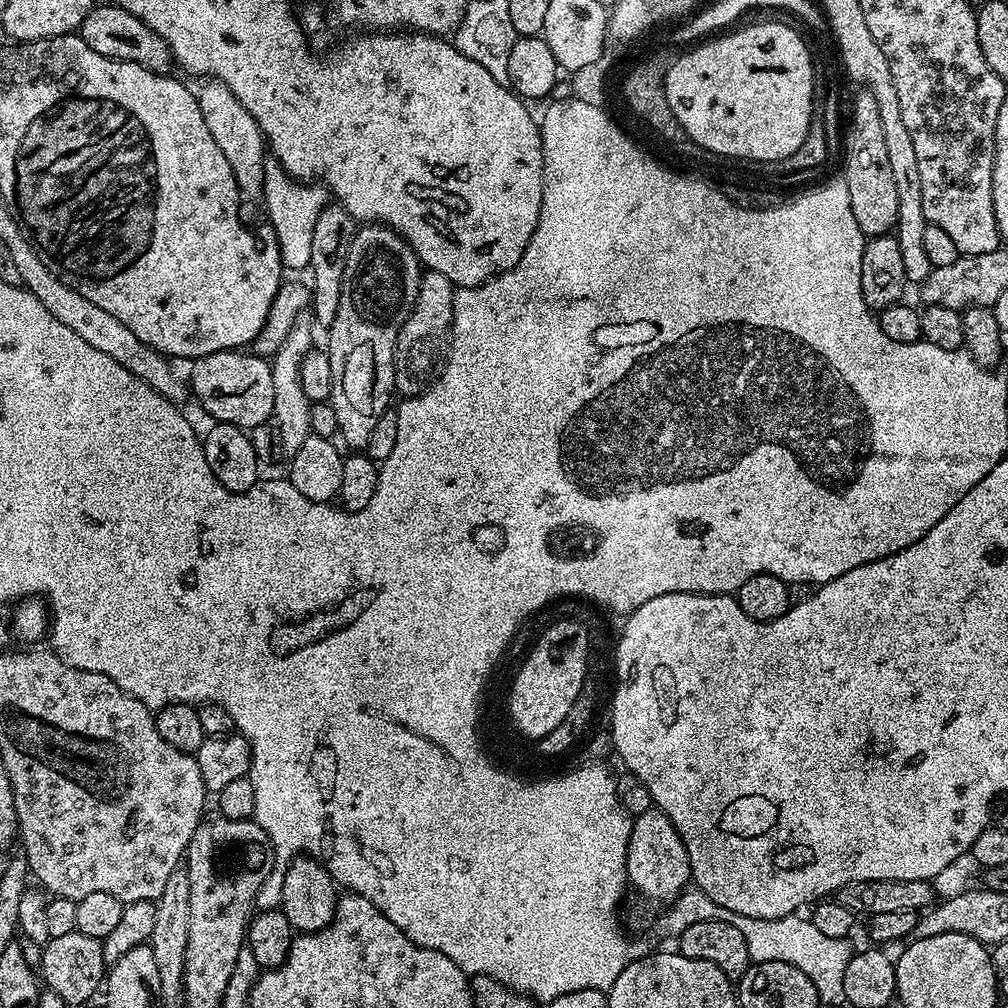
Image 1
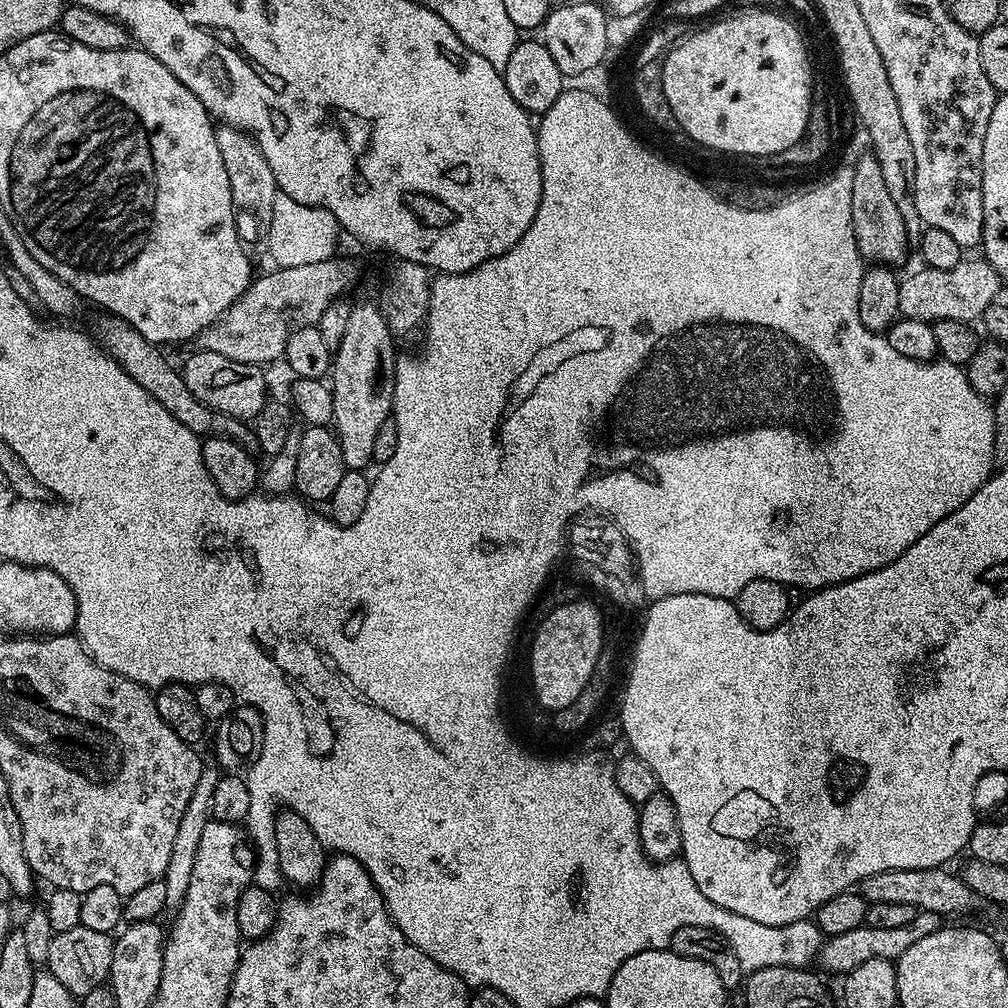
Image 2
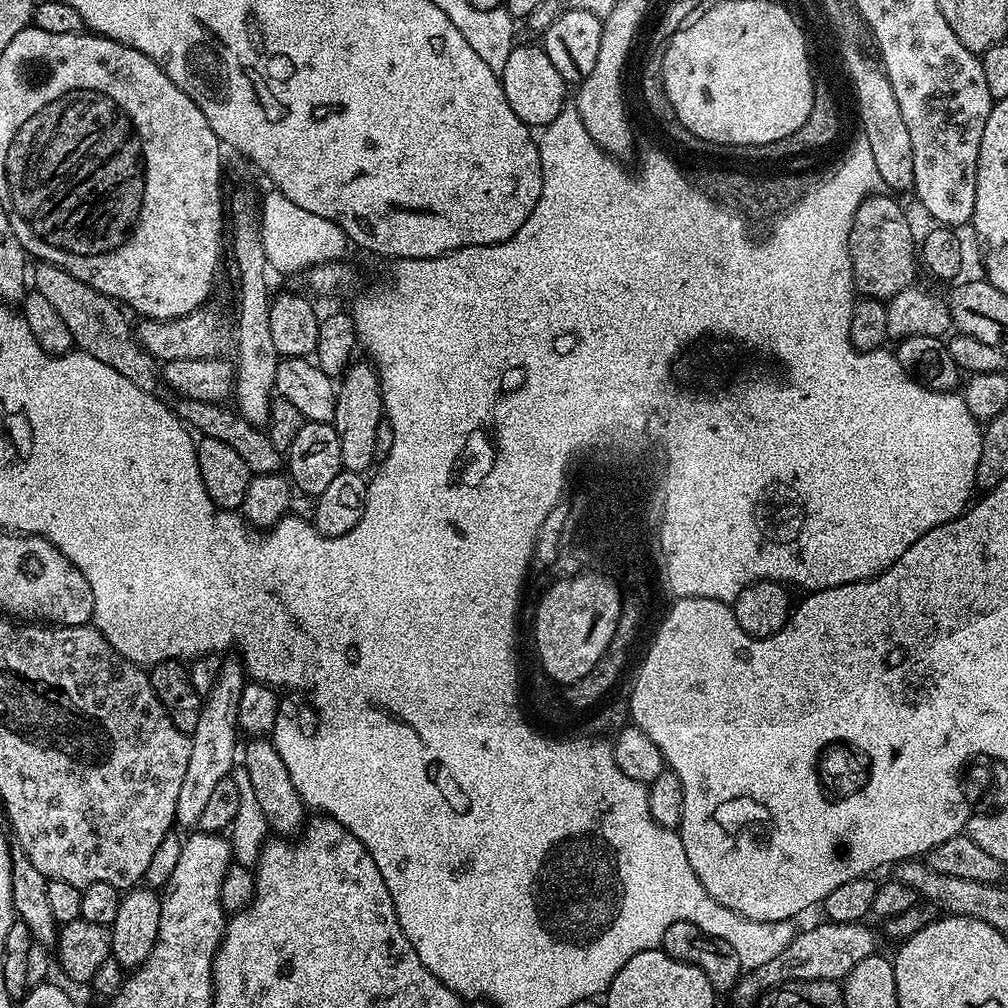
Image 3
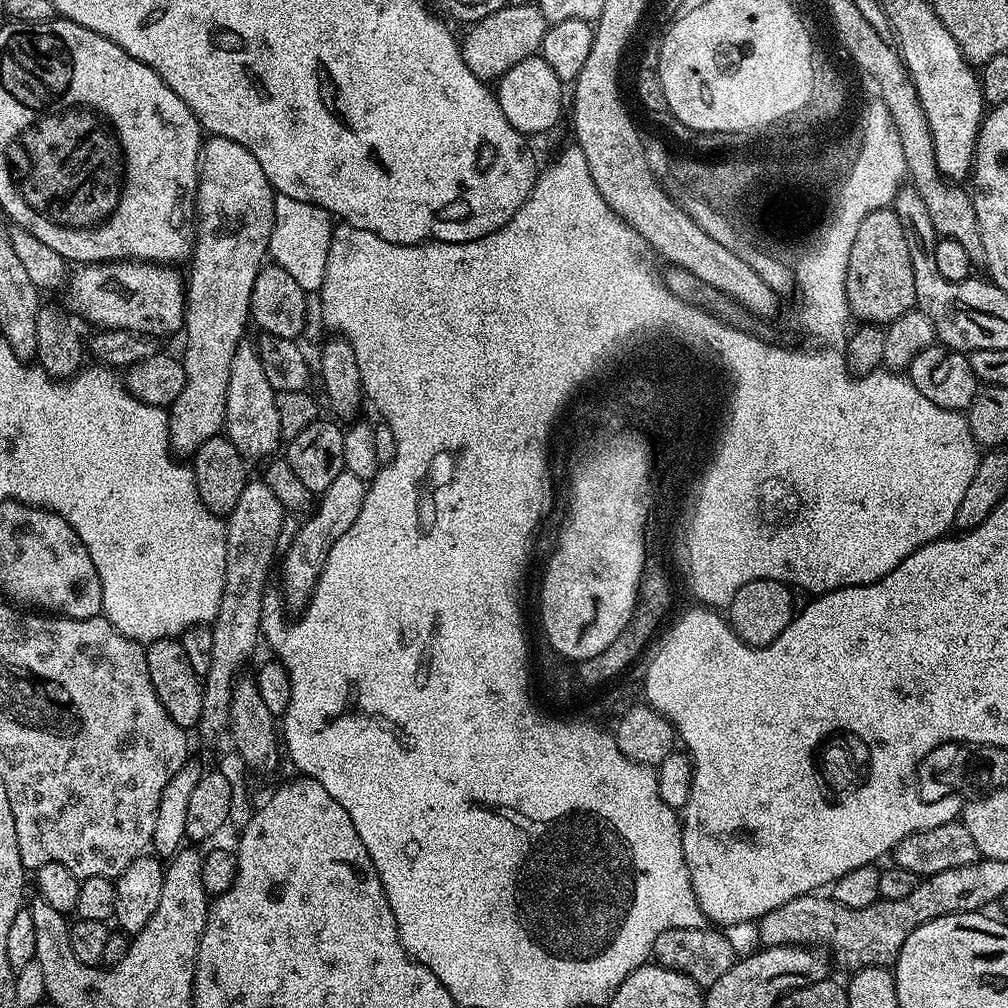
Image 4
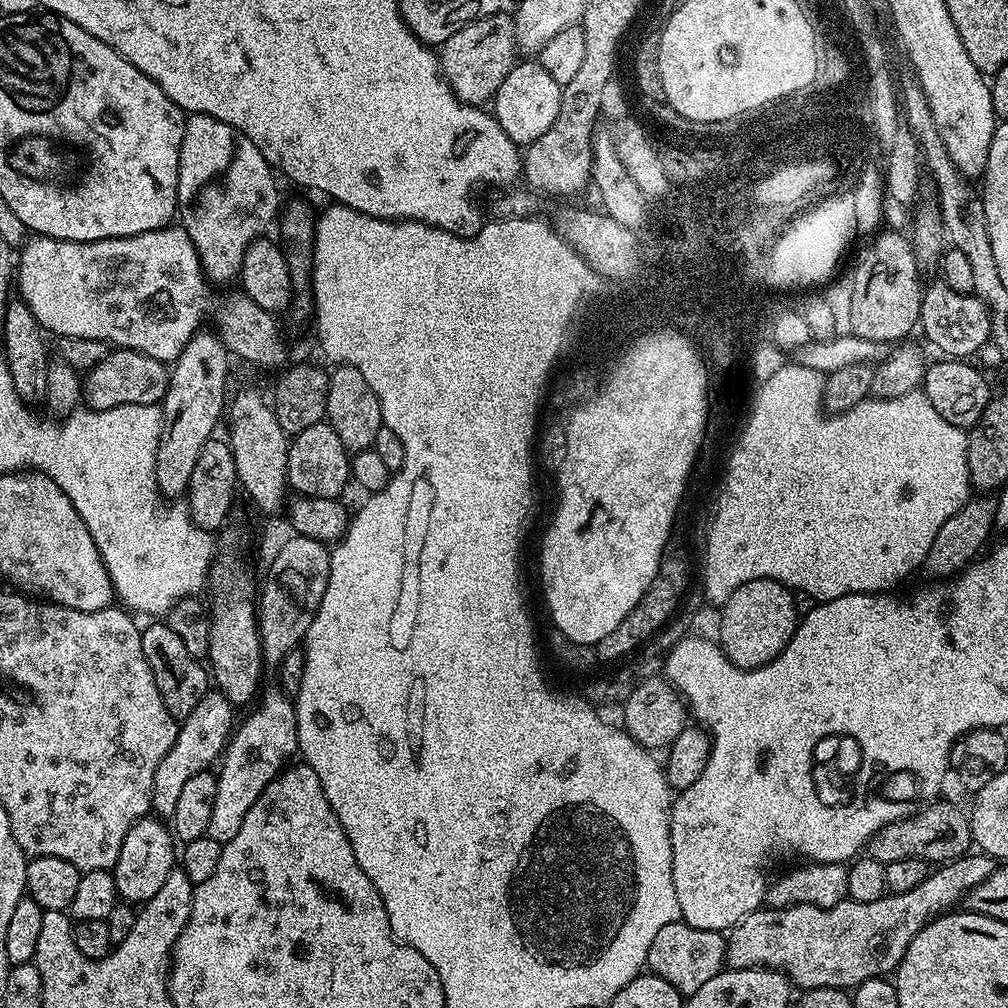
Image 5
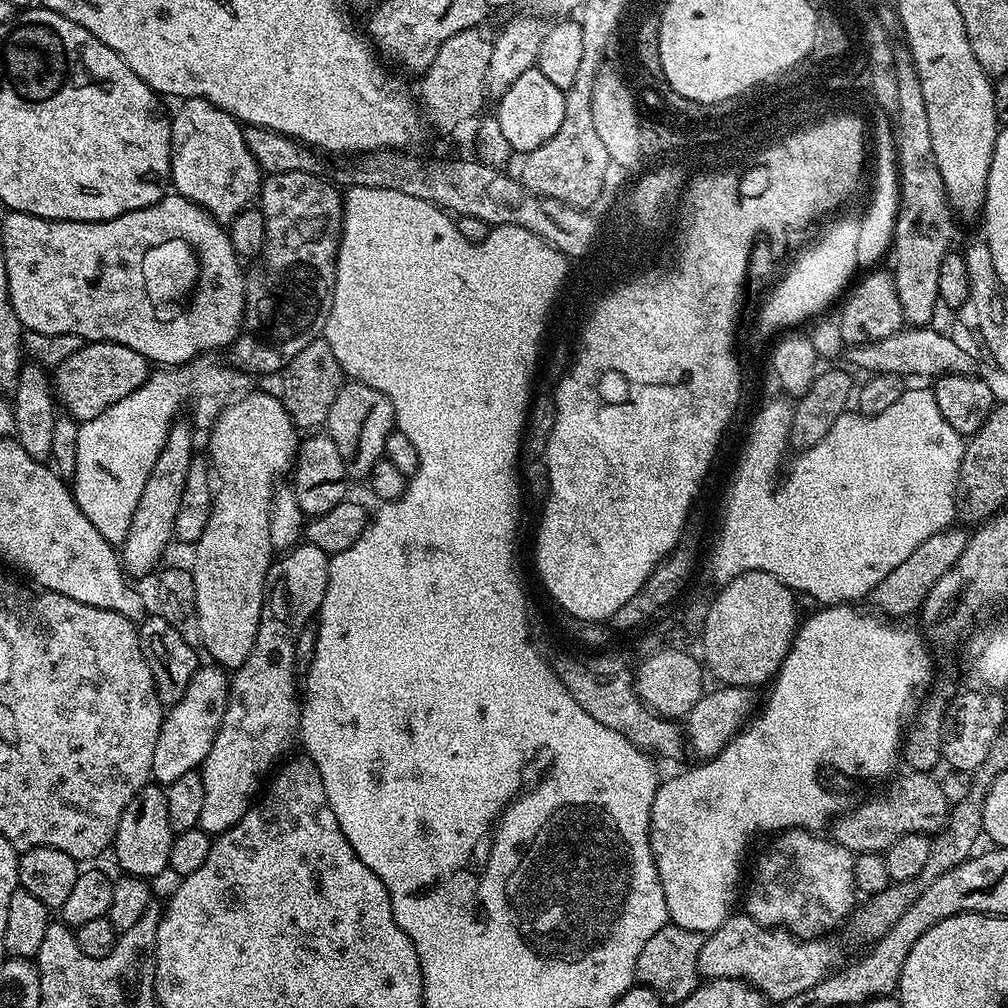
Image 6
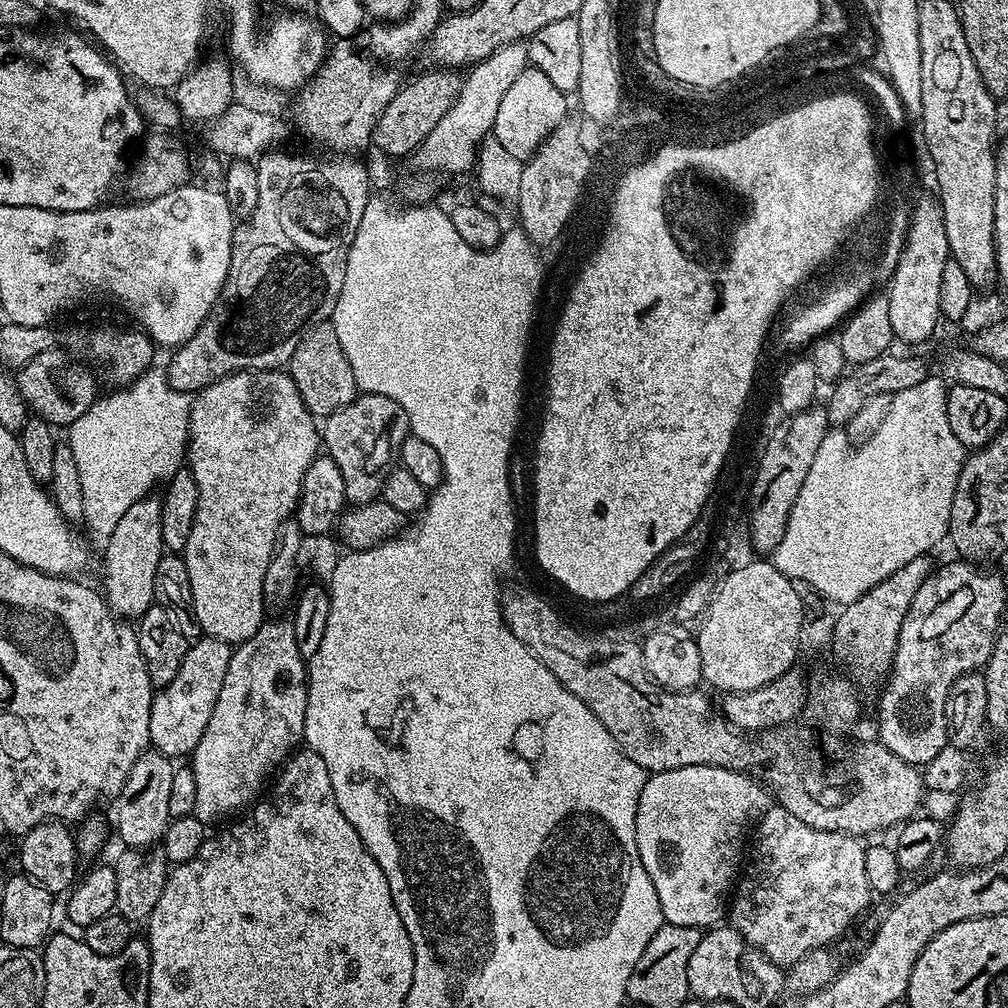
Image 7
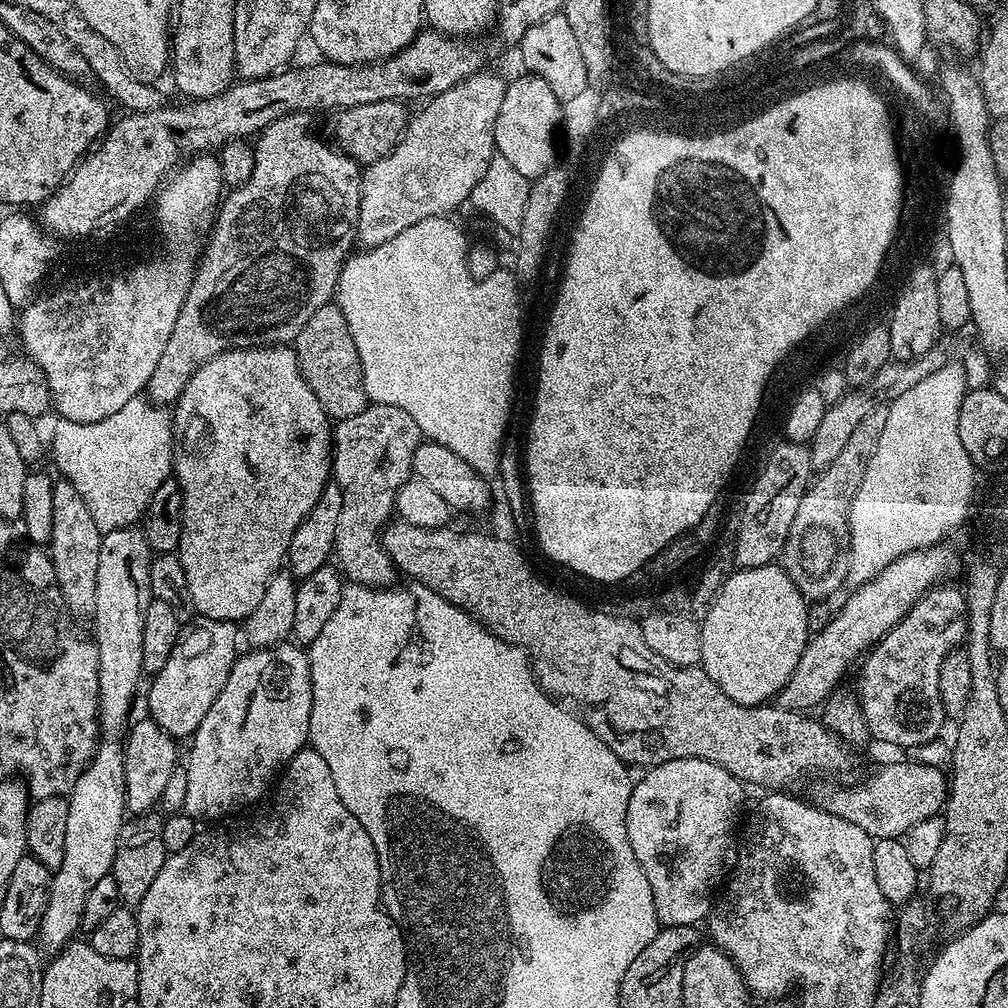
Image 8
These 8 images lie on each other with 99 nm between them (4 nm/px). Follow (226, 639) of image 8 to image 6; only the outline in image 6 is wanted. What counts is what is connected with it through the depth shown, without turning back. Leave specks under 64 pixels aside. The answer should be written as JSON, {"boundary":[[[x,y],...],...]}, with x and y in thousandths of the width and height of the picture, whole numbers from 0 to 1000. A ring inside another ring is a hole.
{"boundary":[[[206,657],[194,664],[192,673],[188,673],[188,681],[185,681],[185,688],[181,688],[177,697],[164,705],[153,742],[150,773],[154,777],[160,780],[172,778],[177,776],[177,772],[181,772],[181,768],[195,765],[201,759],[204,748],[208,748],[208,742],[216,732],[226,703],[227,686],[227,668],[217,659]]]}

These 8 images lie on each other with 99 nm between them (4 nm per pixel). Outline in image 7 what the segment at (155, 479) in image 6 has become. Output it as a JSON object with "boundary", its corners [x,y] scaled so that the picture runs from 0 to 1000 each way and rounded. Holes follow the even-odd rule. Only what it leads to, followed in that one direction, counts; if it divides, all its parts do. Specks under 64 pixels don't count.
{"boundary":[[[154,490],[143,492],[121,514],[117,522],[106,532],[103,544],[103,583],[101,590],[107,596],[107,602],[119,613],[138,613],[146,603],[152,602],[153,568],[157,566],[157,558],[164,552],[161,538],[161,502],[160,493]]]}

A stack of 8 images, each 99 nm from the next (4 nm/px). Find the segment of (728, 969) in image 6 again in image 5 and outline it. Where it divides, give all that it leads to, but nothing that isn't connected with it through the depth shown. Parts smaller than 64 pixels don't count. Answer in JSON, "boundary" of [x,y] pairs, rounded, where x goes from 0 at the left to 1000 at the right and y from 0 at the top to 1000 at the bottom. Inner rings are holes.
{"boundary":[[[968,843],[926,860],[907,883],[878,887],[867,895],[835,892],[822,901],[786,897],[783,901],[755,899],[721,926],[718,951],[723,960],[769,960],[791,981],[848,982],[860,972],[888,965],[903,935],[922,913],[936,909],[959,890],[966,879],[978,875],[989,854]]]}

